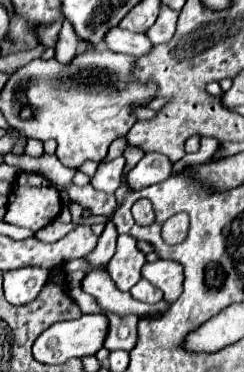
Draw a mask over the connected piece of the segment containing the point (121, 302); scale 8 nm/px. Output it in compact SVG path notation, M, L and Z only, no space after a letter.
M94 269L94 271L86 273L80 287L84 293L96 297L102 309L118 313L118 315L138 313L140 317L152 317L152 315L160 315L168 309L168 305L164 301L160 301L156 305L146 305L140 301L134 301L130 293L118 291L106 269Z

